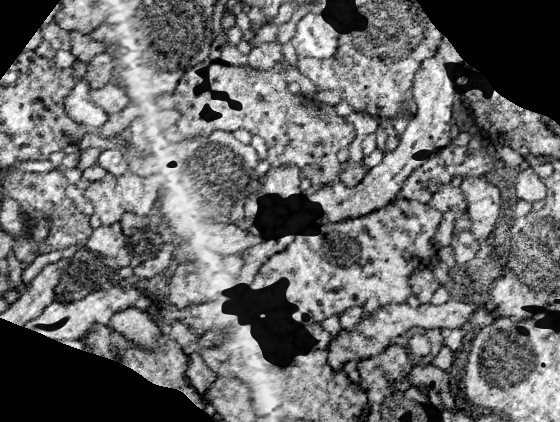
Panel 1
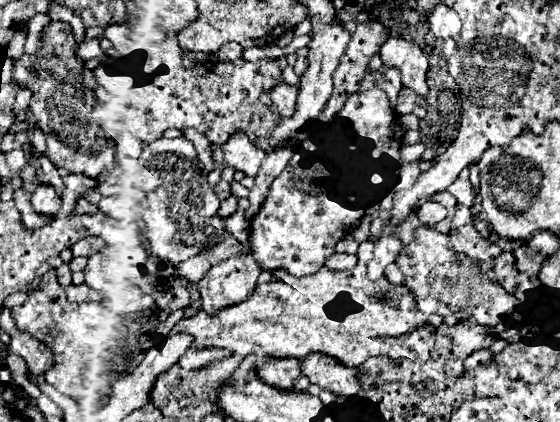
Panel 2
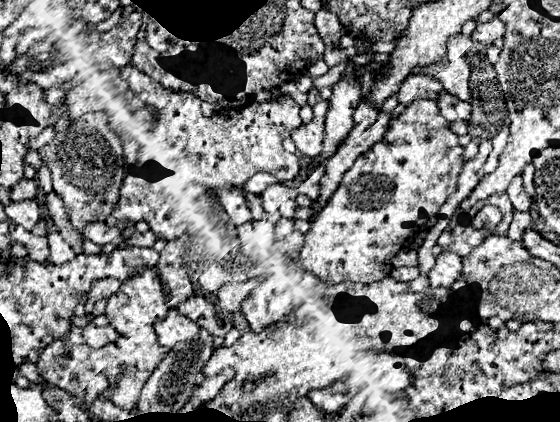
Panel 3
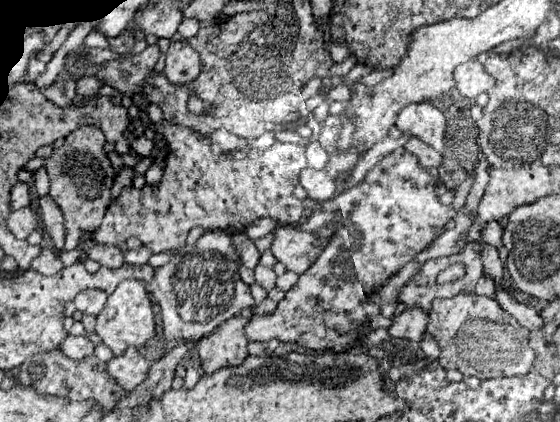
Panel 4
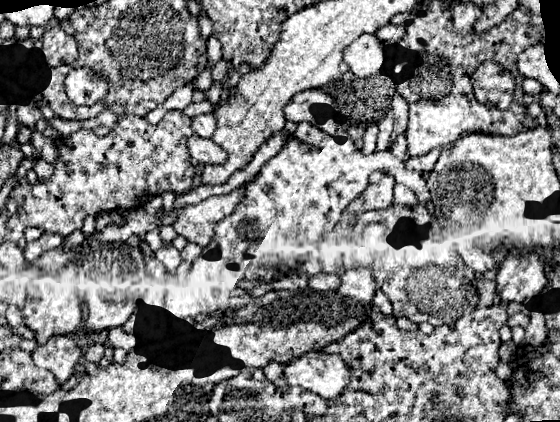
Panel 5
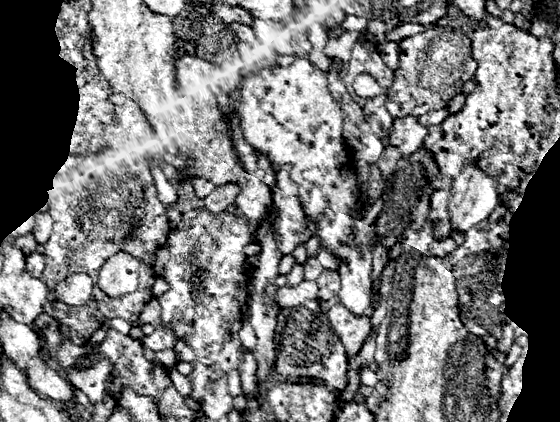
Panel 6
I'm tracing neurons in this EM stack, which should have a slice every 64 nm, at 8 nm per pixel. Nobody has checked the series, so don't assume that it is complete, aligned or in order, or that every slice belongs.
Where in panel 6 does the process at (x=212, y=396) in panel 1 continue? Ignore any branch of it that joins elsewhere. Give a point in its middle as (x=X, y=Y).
(x=473, y=197)

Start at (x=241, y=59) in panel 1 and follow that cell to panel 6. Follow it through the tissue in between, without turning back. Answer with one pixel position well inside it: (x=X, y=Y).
(x=146, y=378)

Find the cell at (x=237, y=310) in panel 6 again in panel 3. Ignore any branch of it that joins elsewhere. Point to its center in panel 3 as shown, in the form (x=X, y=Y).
(x=226, y=150)

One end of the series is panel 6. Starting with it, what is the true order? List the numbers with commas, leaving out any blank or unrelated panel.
6, 5, 4, 3, 2, 1

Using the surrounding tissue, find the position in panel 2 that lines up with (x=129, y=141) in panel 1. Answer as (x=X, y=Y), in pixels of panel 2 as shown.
(x=89, y=222)

